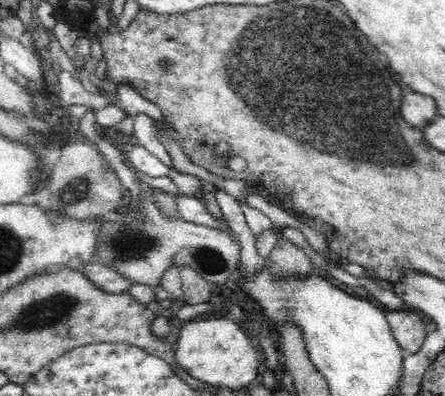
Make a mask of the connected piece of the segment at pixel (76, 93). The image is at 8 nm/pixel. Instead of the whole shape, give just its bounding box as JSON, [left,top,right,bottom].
[58,71,109,112]

